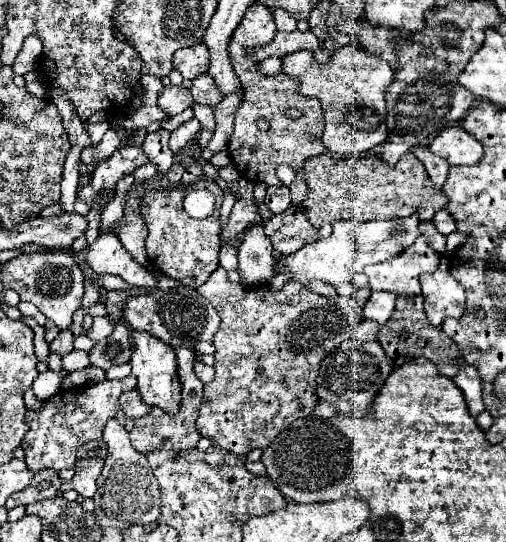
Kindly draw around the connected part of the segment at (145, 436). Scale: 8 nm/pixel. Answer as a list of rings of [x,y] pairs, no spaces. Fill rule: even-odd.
[[[175,347],[175,357],[177,357],[177,373],[179,373],[179,383],[181,383],[181,407],[179,413],[169,415],[161,411],[159,407],[153,407],[149,415],[135,419],[135,427],[129,433],[133,447],[147,455],[155,449],[171,449],[171,451],[189,451],[195,449],[197,441],[201,439],[199,431],[195,429],[195,419],[197,411],[201,405],[201,395],[203,395],[203,383],[195,377],[193,373],[193,363],[195,363],[195,351],[187,347]]]

